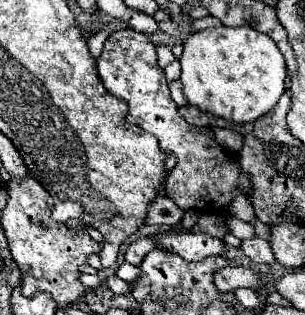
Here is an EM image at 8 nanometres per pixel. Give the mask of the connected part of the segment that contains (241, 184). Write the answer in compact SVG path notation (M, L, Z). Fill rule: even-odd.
M120 30L112 34L100 58L96 60L98 76L104 84L104 88L126 100L128 104L128 124L138 124L144 132L156 136L160 150L166 156L176 158L176 166L168 172L164 190L166 196L180 208L196 208L206 214L216 214L226 208L232 200L232 190L240 190L248 194L250 180L246 174L240 172L236 156L226 158L226 152L222 146L218 146L212 138L210 128L198 128L190 126L180 114L176 102L170 98L168 82L164 78L164 72L156 64L156 46L150 42L150 38L138 30Z

